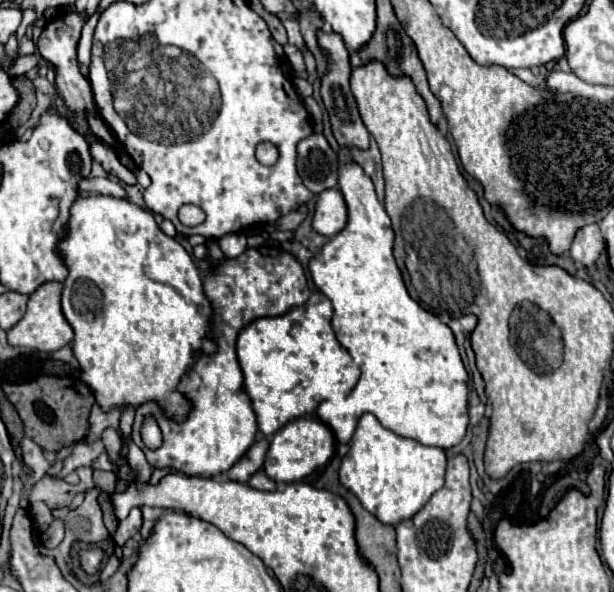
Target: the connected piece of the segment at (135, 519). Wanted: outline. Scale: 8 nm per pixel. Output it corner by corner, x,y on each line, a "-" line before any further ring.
135,507
135,509
129,513
129,517
119,523
119,527
117,527
114,533
115,544
125,545
127,539
131,539
135,533
139,533
141,525
143,525
143,515
141,515
141,509

